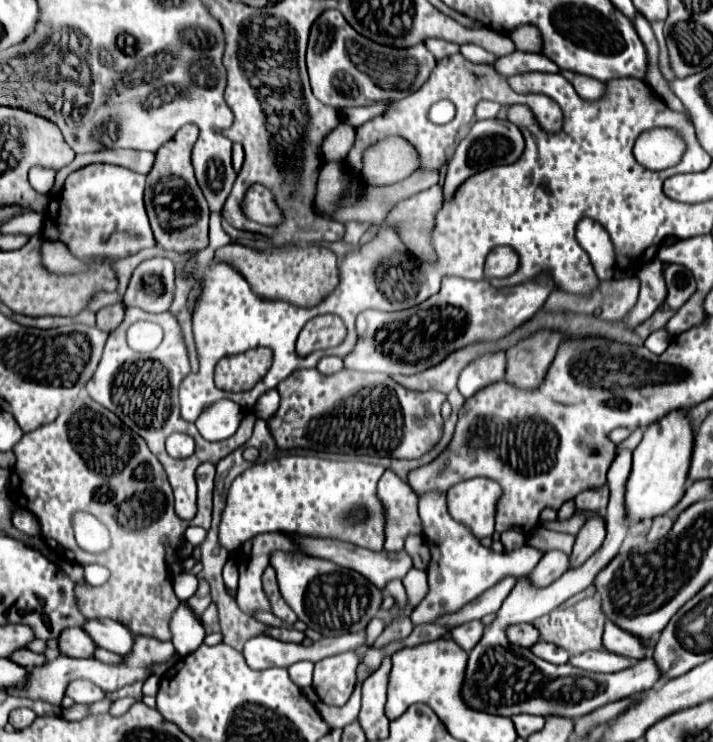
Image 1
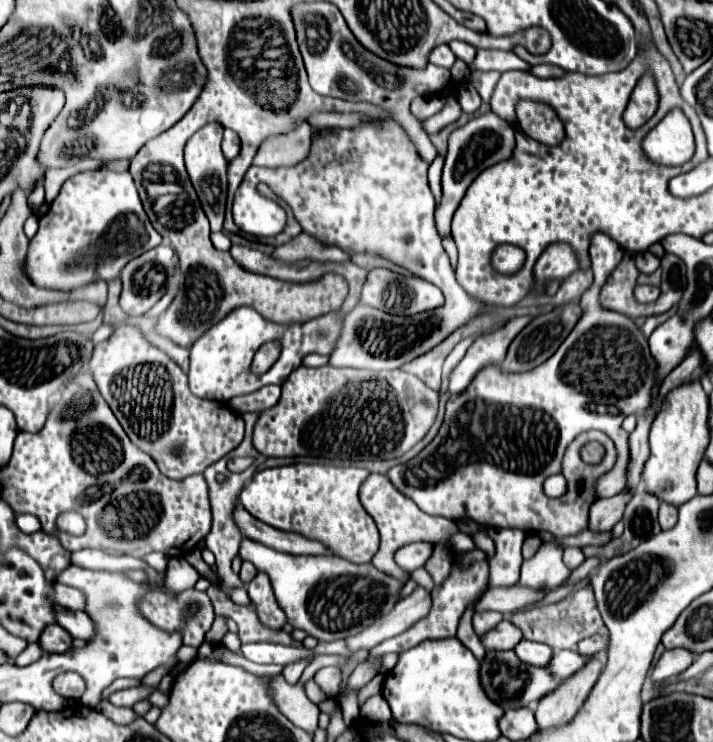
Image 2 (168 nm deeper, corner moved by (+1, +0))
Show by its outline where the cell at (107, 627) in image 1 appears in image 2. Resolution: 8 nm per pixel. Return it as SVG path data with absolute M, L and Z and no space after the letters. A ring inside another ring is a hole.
M58 606L58 624L66 628L74 638L90 640L96 634L96 624L86 612L70 612L66 608Z

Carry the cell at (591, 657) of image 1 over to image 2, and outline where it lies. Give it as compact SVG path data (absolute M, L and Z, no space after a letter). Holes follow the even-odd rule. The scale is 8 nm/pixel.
M576 650L556 652L556 654L554 654L554 660L550 660L550 670L554 672L554 676L570 678L570 676L576 674L578 670L582 670L588 662L590 662L590 656L582 656L582 654L578 654Z

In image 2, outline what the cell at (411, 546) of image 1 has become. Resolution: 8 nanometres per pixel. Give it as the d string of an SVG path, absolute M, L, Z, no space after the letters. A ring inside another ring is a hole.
M424 566L412 572L412 580L414 580L414 582L418 582L420 586L426 586L428 590L432 590L432 588L434 588L434 582L432 582L432 576L428 574L428 570L426 570Z

